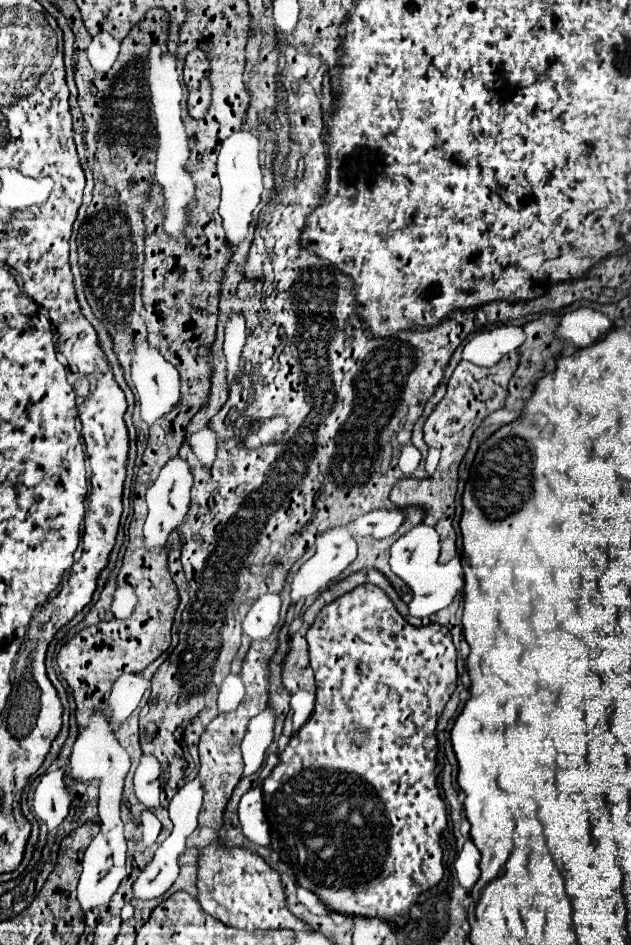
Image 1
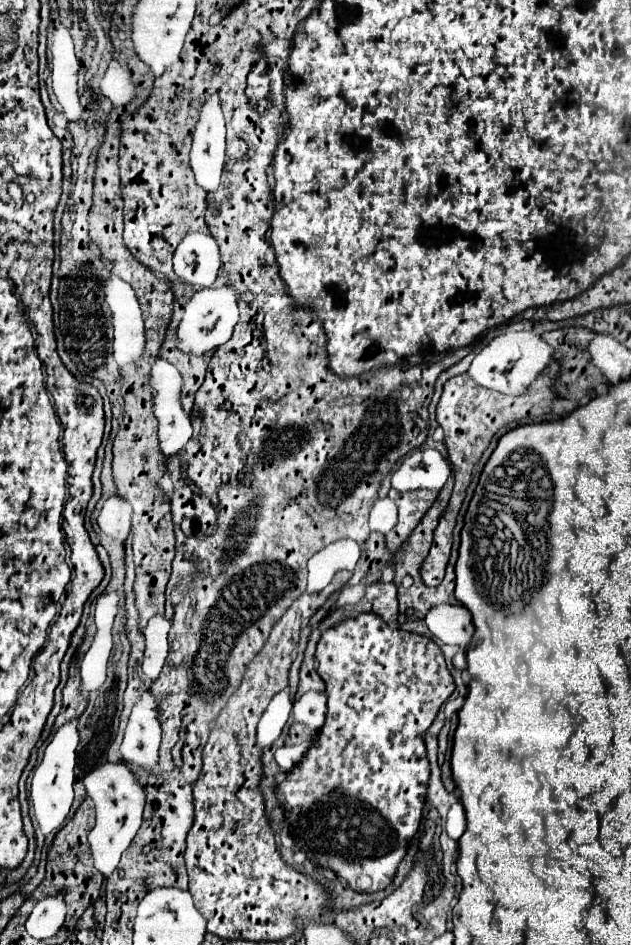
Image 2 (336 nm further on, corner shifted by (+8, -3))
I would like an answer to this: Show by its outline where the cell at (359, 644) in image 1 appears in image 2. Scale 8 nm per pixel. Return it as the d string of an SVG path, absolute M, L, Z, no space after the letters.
M370 613L358 615L354 619L346 619L346 623L338 623L338 627L332 627L330 631L326 631L326 635L318 643L316 661L318 661L318 675L326 683L328 717L316 737L314 745L304 755L304 759L280 783L280 791L284 793L282 807L288 813L288 823L292 827L292 839L294 839L296 847L300 847L300 851L306 855L306 859L312 865L332 869L340 879L344 879L358 893L374 893L392 883L396 867L406 855L406 845L420 827L422 809L424 809L424 801L426 801L426 789L428 789L428 777L430 777L430 767L428 767L426 747L424 747L424 733L432 725L440 705L452 695L454 679L446 667L440 647L432 639L416 635L416 633L400 631L400 629L390 629L388 625L384 627L384 621L378 619L378 615L370 615Z

